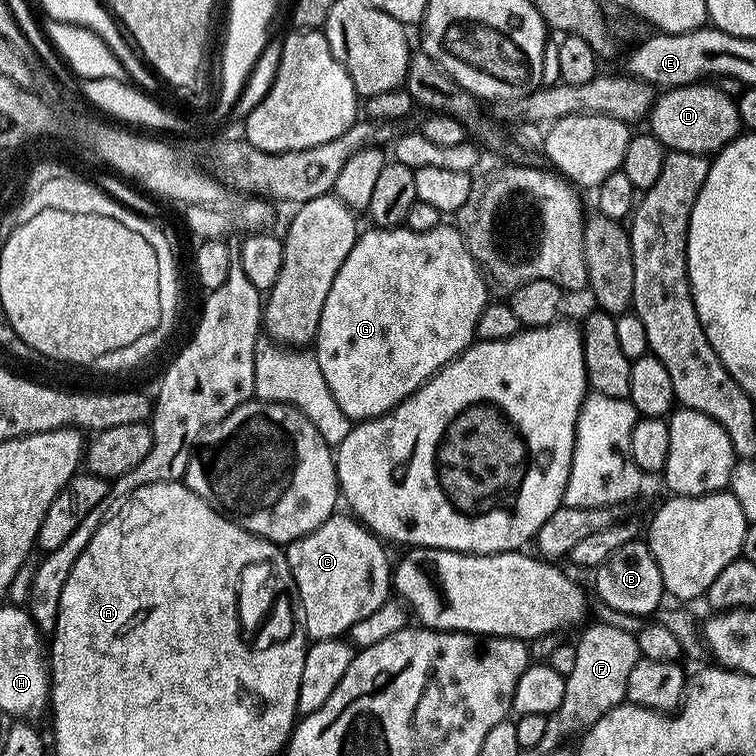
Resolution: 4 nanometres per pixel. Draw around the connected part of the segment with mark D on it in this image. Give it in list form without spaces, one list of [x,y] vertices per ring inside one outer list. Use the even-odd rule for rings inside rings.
[[[712,82],[687,84],[681,88],[661,91],[652,103],[646,124],[652,135],[658,138],[658,142],[664,144],[665,149],[706,157],[723,150],[742,132],[735,99]]]

